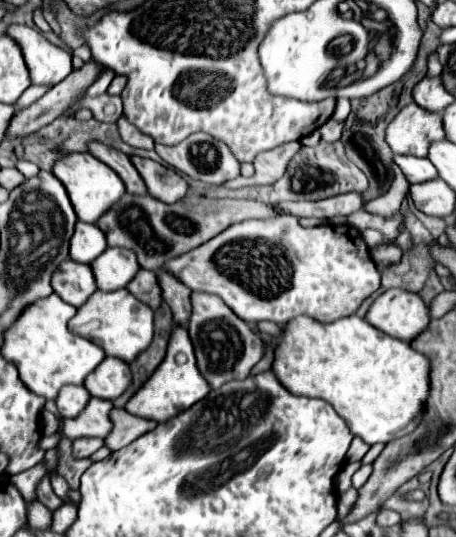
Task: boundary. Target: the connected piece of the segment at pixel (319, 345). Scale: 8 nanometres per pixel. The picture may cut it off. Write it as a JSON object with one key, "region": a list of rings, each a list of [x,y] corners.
{"region":[[[298,316],[282,326],[270,370],[288,392],[320,398],[336,408],[350,432],[366,444],[386,444],[418,426],[428,396],[430,362],[408,342],[376,330],[360,316],[330,324]]]}

